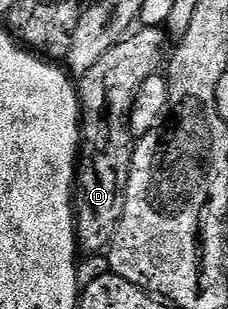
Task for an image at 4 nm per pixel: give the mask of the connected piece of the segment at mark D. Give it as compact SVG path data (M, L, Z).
M156 26L135 29L108 48L108 52L96 60L96 65L77 79L82 141L74 171L74 237L79 251L105 251L120 224L132 153L128 119L140 84L163 69L162 49L166 46L166 38L167 31Z

